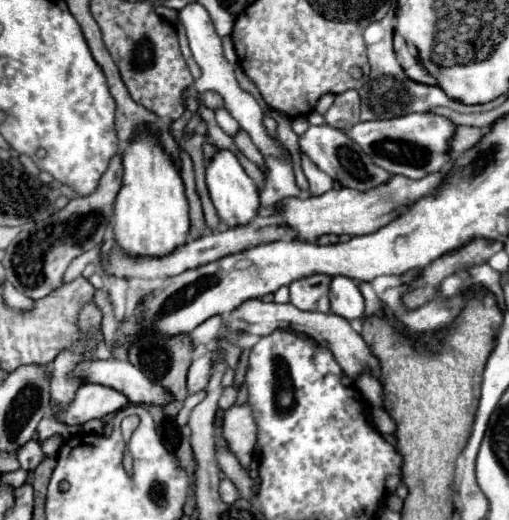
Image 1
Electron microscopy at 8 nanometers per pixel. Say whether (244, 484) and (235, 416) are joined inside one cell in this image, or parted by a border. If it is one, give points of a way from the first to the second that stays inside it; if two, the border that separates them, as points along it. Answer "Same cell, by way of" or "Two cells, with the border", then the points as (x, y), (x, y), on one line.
Two cells, with the border (219, 437), (223, 438), (223, 440), (226, 442), (226, 447), (228, 447), (228, 449), (238, 458), (240, 465), (242, 465), (244, 469), (249, 470)

